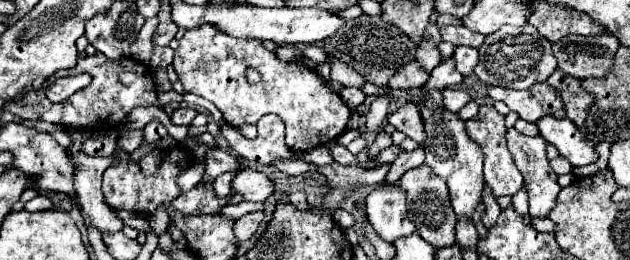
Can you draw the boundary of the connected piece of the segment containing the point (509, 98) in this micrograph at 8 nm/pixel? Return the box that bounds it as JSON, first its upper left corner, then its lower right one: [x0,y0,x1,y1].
[487,83,567,123]

